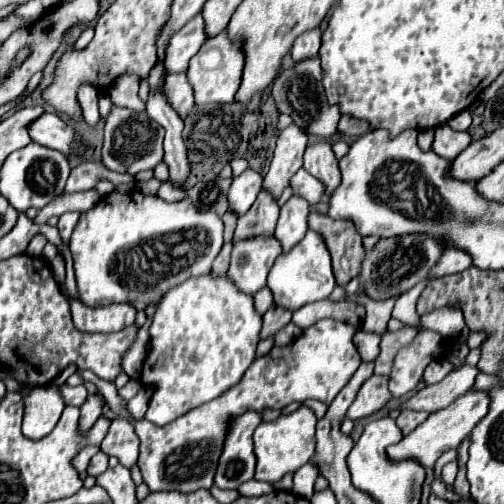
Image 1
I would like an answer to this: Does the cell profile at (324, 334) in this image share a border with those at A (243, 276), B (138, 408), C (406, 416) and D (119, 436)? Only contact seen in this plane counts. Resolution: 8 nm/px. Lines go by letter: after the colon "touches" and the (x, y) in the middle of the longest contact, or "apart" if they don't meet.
A: apart
B: touches (131, 413)
C: apart
D: touches (135, 434)

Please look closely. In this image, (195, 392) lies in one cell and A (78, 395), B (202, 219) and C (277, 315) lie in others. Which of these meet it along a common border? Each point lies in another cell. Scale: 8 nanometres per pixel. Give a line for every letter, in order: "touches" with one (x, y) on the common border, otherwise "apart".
A: apart
B: touches (182, 282)
C: touches (261, 327)

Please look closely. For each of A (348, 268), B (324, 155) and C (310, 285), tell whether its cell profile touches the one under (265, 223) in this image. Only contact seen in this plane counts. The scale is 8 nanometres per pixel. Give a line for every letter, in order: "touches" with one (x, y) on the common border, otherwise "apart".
A: apart
B: apart
C: apart

